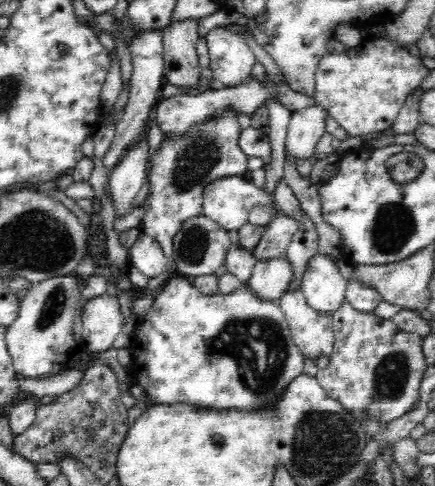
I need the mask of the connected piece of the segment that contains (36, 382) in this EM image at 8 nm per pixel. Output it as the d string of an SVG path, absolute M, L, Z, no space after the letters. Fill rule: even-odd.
M68 369L64 373L46 373L38 379L28 379L16 371L18 377L18 390L24 393L32 393L36 397L44 397L44 395L53 396L54 398L70 391L78 385L78 381L82 379L84 372L76 371L76 369Z

